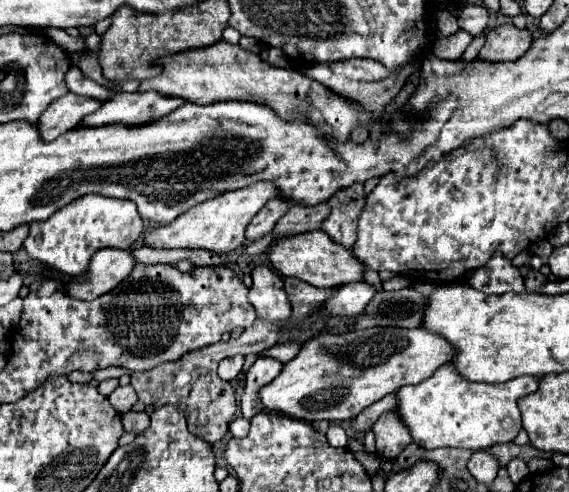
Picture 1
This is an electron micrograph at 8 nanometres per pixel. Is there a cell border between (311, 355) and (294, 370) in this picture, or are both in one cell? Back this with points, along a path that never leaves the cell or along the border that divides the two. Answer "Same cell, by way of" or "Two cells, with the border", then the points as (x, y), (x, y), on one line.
Same cell, by way of (301, 360)

